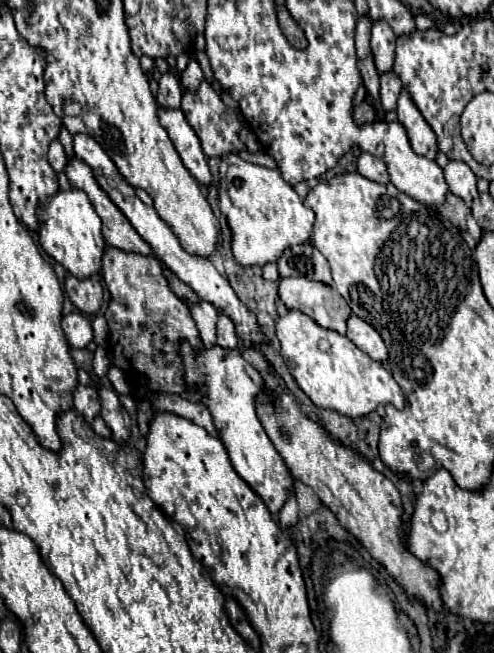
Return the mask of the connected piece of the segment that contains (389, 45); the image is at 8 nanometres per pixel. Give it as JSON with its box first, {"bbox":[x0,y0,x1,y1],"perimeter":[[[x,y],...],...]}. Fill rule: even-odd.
{"bbox":[371,20,397,74],"perimeter":[[[377,20],[371,30],[371,50],[373,50],[373,58],[379,74],[385,74],[391,70],[395,60],[395,42],[397,42],[397,36],[389,28],[389,24],[385,24],[385,20]]]}

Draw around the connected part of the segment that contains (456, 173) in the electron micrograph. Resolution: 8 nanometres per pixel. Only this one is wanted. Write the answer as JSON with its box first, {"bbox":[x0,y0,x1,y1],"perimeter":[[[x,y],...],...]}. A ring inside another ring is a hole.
{"bbox":[443,160,477,204],"perimeter":[[[449,160],[449,164],[443,168],[445,172],[445,180],[449,184],[449,190],[463,198],[467,204],[473,202],[473,198],[477,196],[477,176],[473,174],[473,170],[459,160]]]}

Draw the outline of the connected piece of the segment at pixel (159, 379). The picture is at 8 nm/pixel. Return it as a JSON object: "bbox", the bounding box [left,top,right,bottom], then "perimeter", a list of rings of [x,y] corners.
{"bbox":[103,246,201,402],"perimeter":[[[107,246],[103,254],[103,280],[111,292],[105,318],[111,330],[109,344],[113,364],[125,372],[133,370],[141,374],[155,392],[173,392],[191,402],[201,402],[197,392],[185,390],[183,368],[177,356],[181,338],[187,338],[195,348],[201,348],[199,330],[191,318],[189,306],[171,290],[161,260]]]}

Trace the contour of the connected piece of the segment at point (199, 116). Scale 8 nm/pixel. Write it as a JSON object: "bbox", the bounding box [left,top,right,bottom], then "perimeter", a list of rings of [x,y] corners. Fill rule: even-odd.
{"bbox":[181,80,245,158],"perimeter":[[[205,80],[201,82],[197,92],[185,92],[183,94],[183,104],[181,110],[189,122],[189,126],[195,130],[195,134],[201,140],[201,148],[207,154],[207,158],[221,158],[225,154],[231,152],[241,152],[245,150],[245,144],[239,140],[239,120],[235,116],[235,112],[227,106],[223,106],[219,94],[213,90],[213,86],[209,86]]]}

